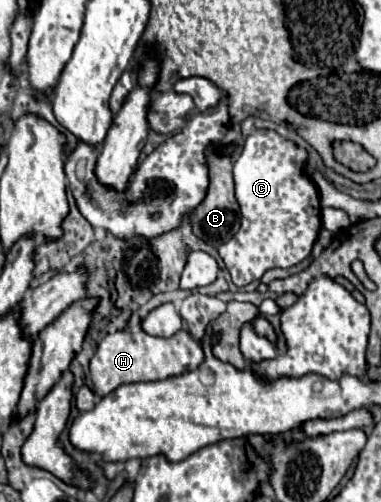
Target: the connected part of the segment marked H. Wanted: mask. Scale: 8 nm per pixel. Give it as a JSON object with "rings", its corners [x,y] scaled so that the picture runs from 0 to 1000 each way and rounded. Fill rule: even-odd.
{"rings":[[[480,655],[465,659],[454,671],[402,671],[381,659],[307,659],[286,663],[255,691],[244,715],[236,719],[236,743],[244,779],[260,791],[286,787],[312,767],[360,763],[360,759],[423,759],[438,751],[480,747],[496,735],[512,735],[533,723],[533,695],[528,687]]]}

